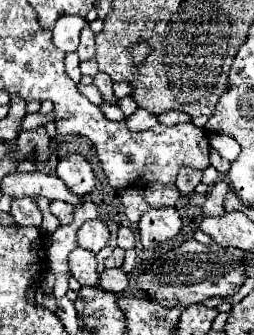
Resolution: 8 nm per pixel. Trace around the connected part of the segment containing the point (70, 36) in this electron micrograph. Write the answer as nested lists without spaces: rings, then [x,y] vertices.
[[[62,16],[58,18],[54,26],[54,46],[60,48],[62,52],[76,52],[80,44],[80,32],[86,28],[90,22],[86,18],[78,16]]]

